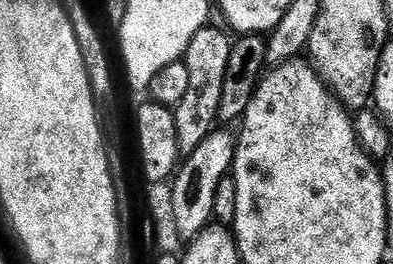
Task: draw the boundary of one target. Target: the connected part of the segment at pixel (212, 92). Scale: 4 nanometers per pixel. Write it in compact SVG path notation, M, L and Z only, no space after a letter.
M206 27L197 31L189 43L185 56L189 71L189 87L182 97L181 103L173 107L175 126L177 127L177 143L180 154L195 153L210 133L216 132L220 124L218 107L221 106L221 95L224 90L225 71L228 70L229 55L233 41L219 29Z

